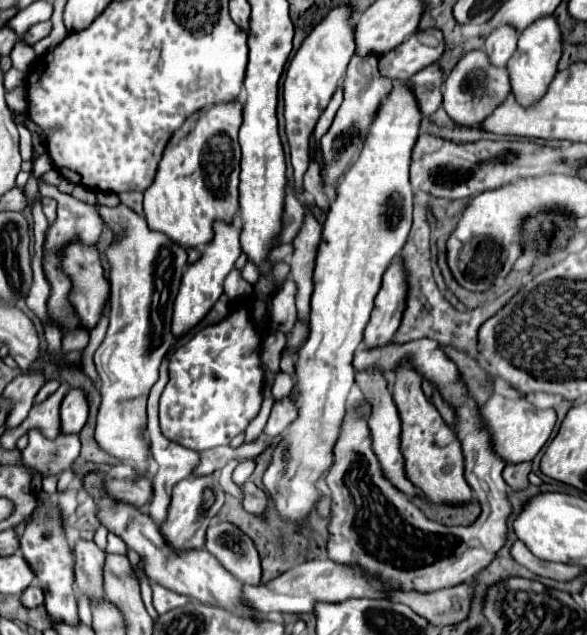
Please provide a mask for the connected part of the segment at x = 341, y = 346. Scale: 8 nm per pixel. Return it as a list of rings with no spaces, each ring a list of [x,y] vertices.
[[[395,82],[391,94],[381,104],[377,118],[373,120],[371,132],[363,144],[363,150],[357,162],[341,178],[337,186],[337,198],[331,204],[323,224],[321,242],[315,256],[315,270],[313,270],[315,290],[311,296],[311,334],[305,346],[299,350],[299,358],[297,358],[299,388],[295,390],[297,390],[299,416],[289,426],[289,434],[285,436],[285,440],[275,448],[273,462],[263,476],[265,492],[275,502],[279,514],[293,522],[301,522],[319,500],[315,482],[333,462],[331,450],[339,436],[339,428],[345,416],[347,394],[351,390],[351,384],[355,382],[355,370],[351,366],[353,352],[363,342],[363,330],[371,318],[375,294],[379,292],[383,274],[387,266],[391,264],[391,260],[401,252],[407,240],[407,234],[411,230],[413,192],[409,186],[409,162],[411,162],[413,144],[419,134],[419,122],[421,122],[421,114],[415,104],[413,92],[405,86],[405,82]]]

